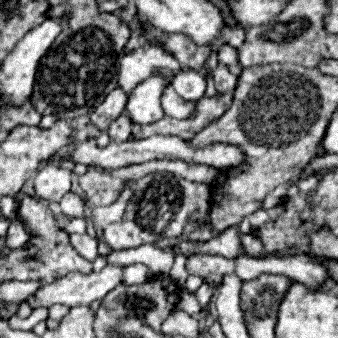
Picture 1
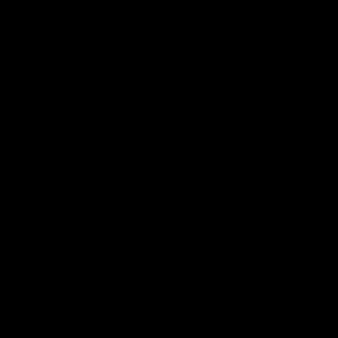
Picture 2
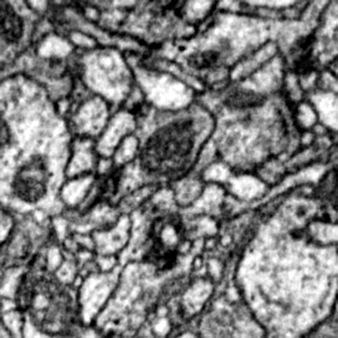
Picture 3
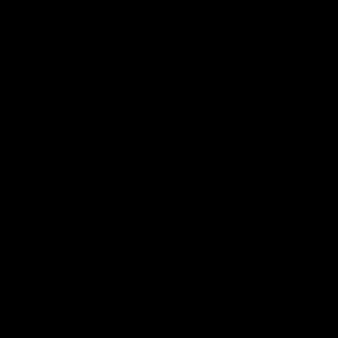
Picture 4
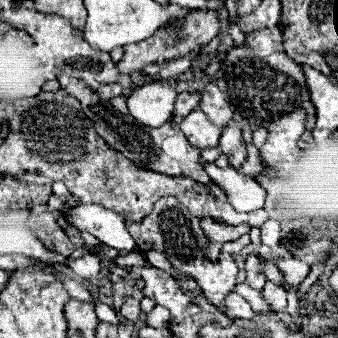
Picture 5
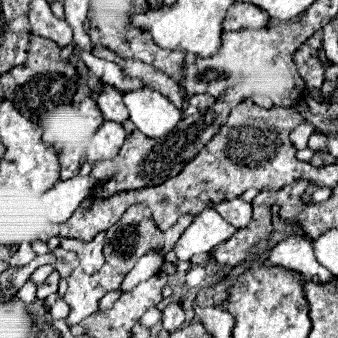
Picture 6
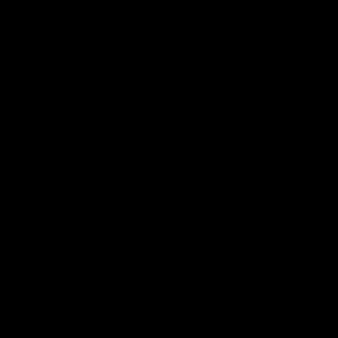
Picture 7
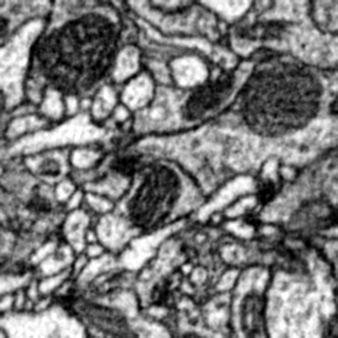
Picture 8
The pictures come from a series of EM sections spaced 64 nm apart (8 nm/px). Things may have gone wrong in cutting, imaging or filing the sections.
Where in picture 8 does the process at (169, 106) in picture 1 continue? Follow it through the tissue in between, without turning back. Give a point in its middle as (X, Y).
(160, 71)

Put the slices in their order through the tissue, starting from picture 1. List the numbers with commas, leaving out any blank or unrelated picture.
1, 8, 5, 6, 3

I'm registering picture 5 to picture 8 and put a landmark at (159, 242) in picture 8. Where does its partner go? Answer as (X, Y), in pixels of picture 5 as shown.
(172, 277)

